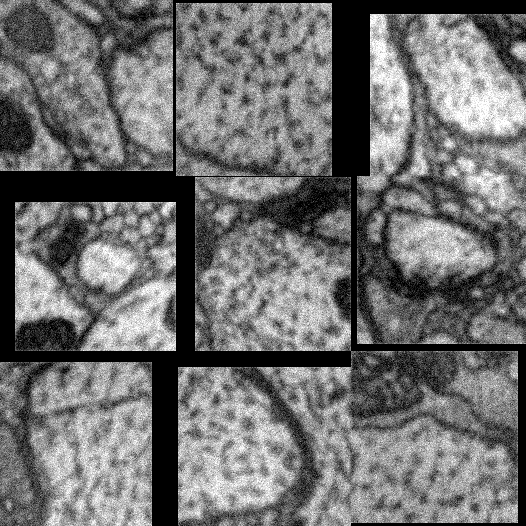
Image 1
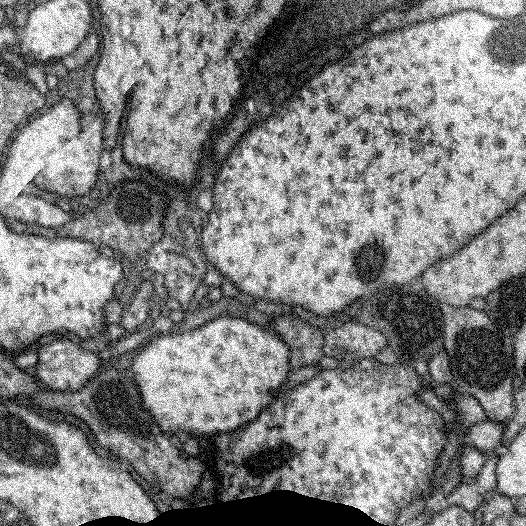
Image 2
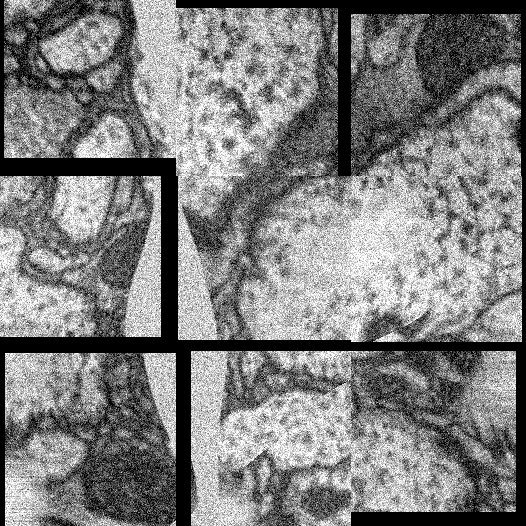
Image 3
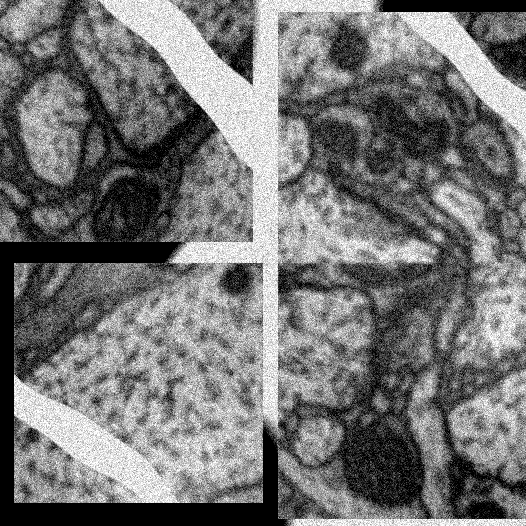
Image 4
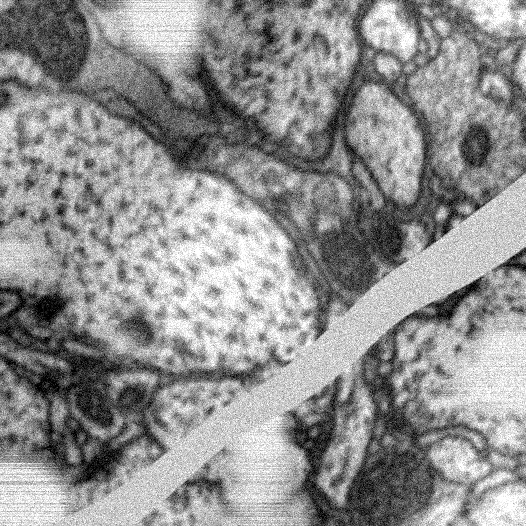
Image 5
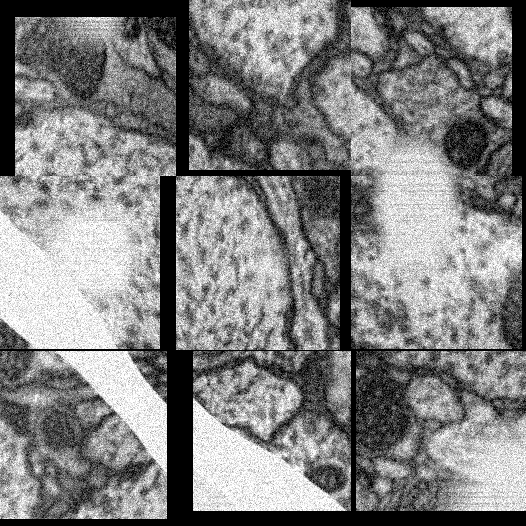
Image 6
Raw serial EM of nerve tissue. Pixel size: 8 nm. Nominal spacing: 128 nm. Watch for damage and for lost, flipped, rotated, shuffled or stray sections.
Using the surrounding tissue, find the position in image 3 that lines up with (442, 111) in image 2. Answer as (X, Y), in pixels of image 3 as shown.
(479, 185)

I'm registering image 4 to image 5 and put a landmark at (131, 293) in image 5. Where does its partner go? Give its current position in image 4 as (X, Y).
(343, 17)

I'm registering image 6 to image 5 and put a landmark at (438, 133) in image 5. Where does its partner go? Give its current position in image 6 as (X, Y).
(422, 134)

